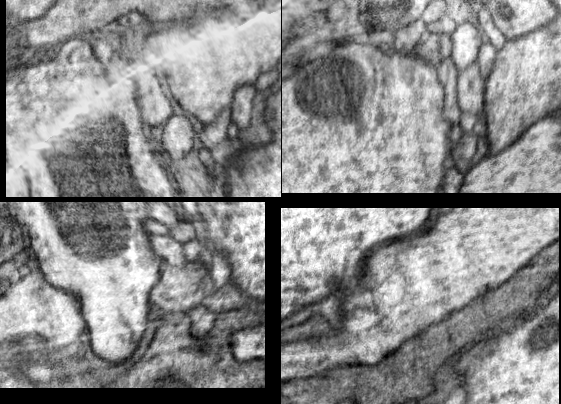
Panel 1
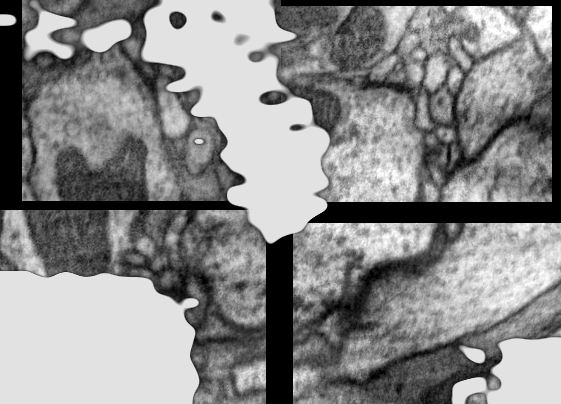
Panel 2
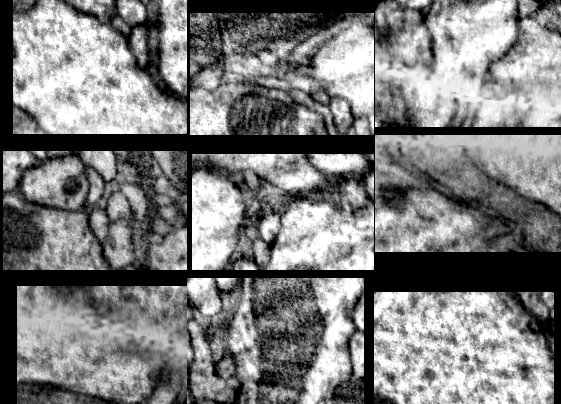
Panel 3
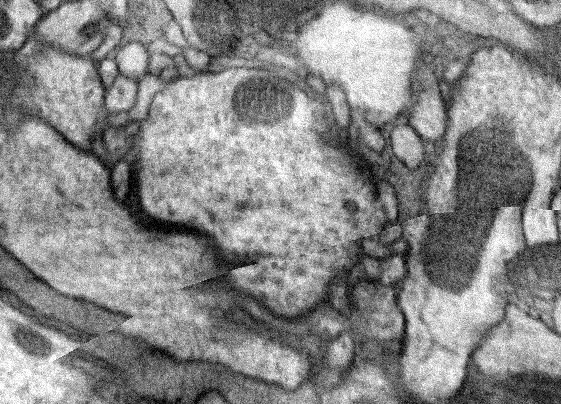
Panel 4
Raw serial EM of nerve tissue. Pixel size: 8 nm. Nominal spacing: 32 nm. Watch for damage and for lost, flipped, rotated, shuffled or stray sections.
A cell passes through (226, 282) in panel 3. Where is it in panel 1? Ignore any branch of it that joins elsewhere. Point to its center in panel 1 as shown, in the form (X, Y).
(156, 109)

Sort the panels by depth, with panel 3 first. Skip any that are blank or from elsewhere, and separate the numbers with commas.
3, 4, 1, 2

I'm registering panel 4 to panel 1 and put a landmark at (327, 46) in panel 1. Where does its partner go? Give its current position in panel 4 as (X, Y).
(264, 67)

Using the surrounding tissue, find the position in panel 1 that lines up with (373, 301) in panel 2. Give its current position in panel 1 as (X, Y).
(374, 279)

